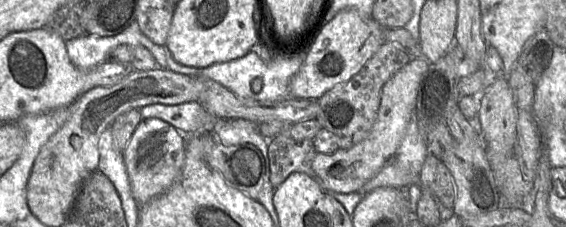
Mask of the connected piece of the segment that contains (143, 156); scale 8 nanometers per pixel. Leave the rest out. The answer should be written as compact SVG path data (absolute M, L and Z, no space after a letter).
M143 119L122 154L132 195L139 205L143 205L168 190L176 181L185 157L185 135L161 119Z

